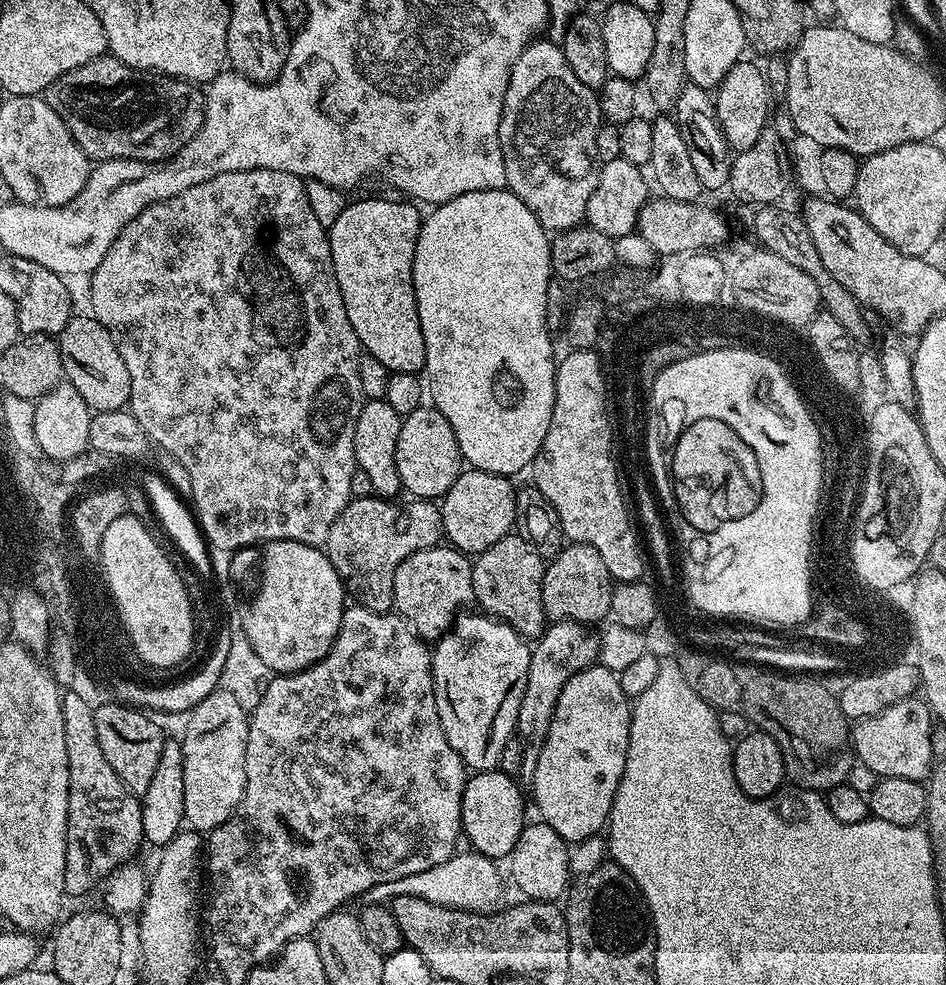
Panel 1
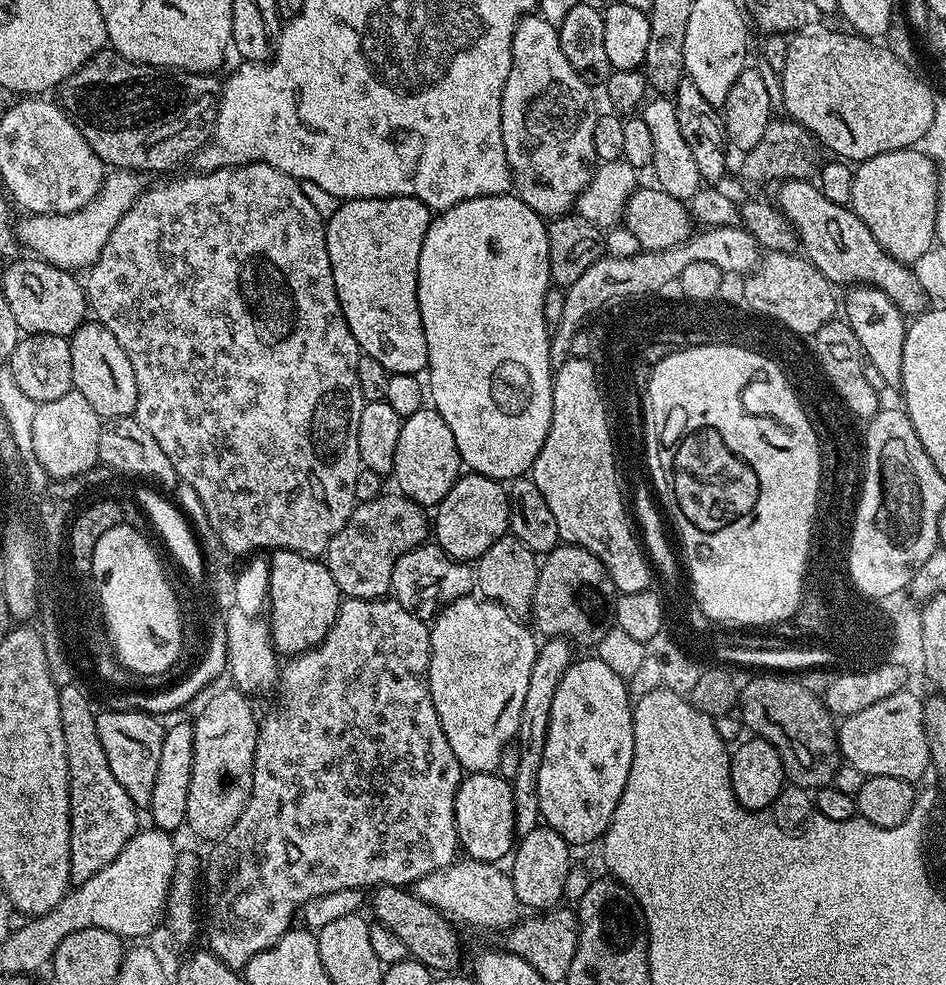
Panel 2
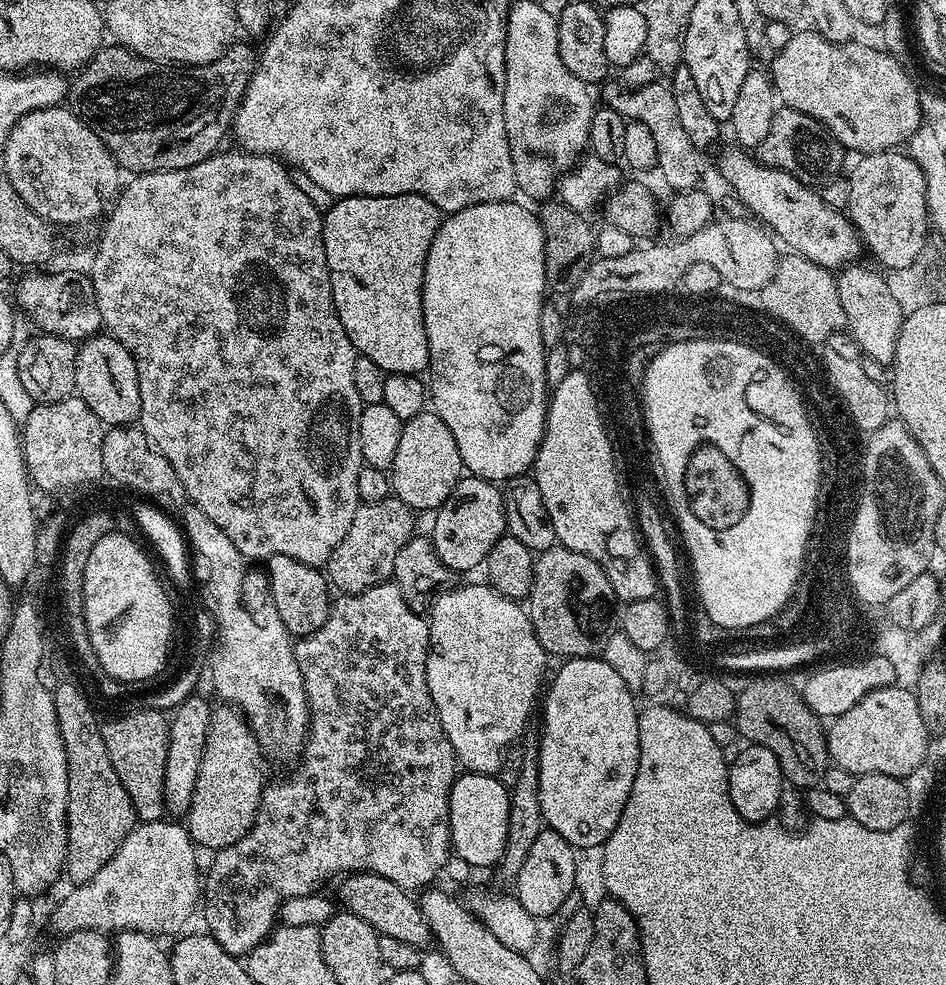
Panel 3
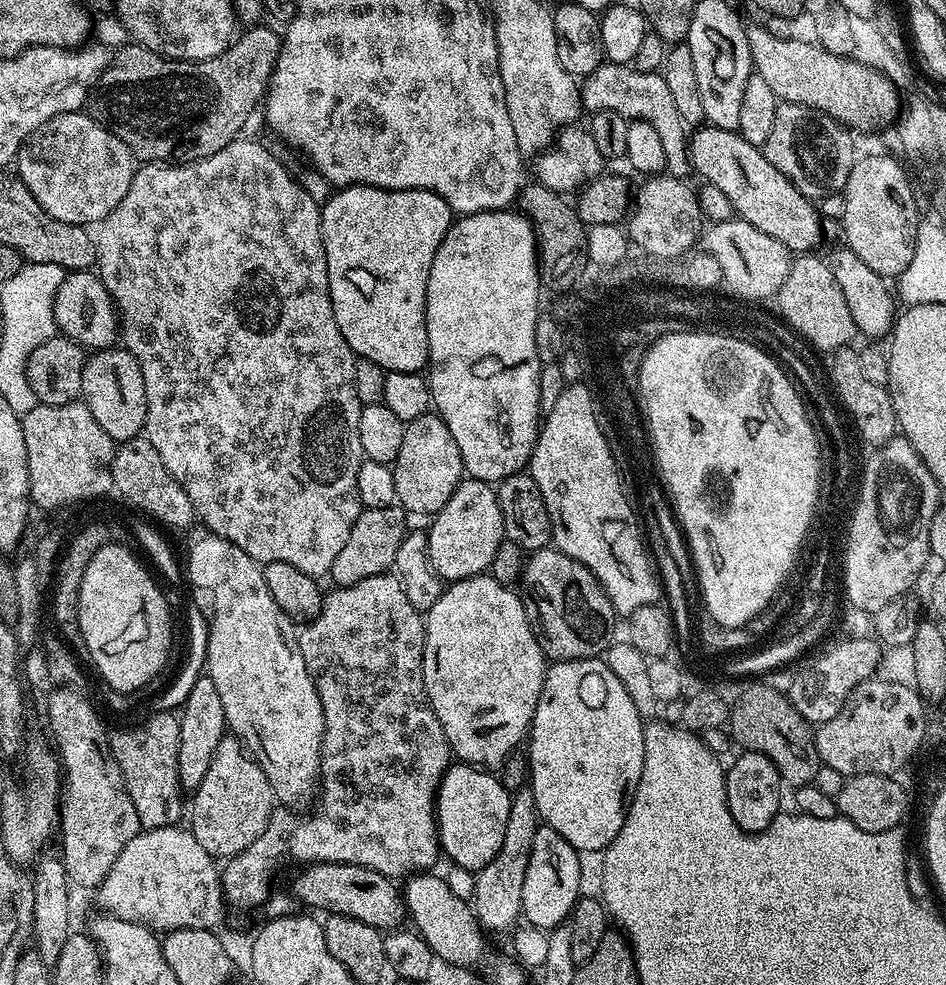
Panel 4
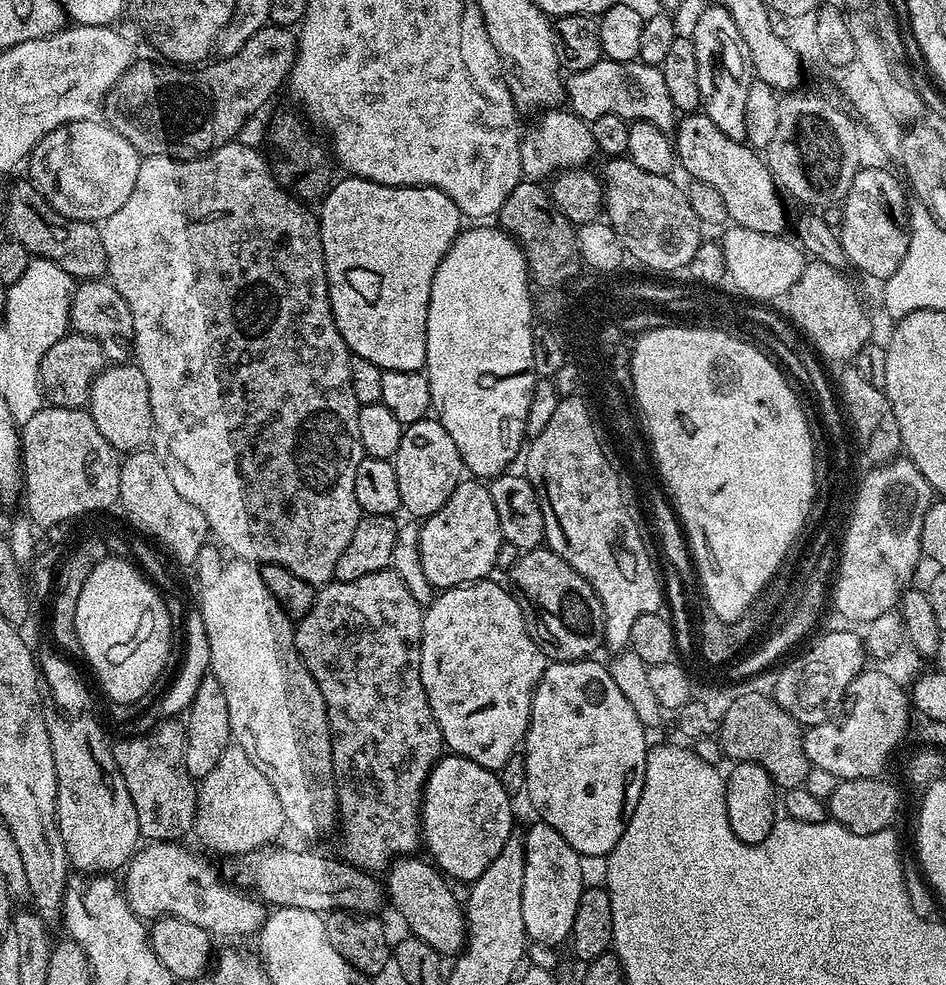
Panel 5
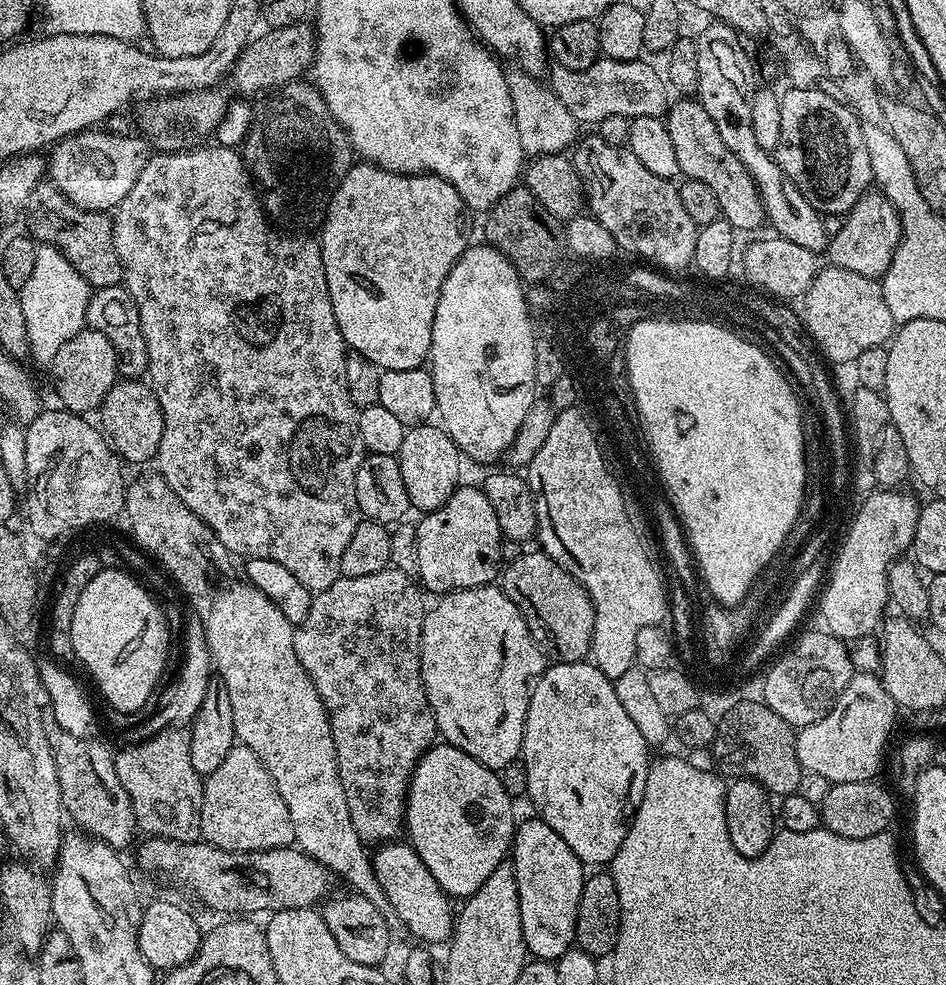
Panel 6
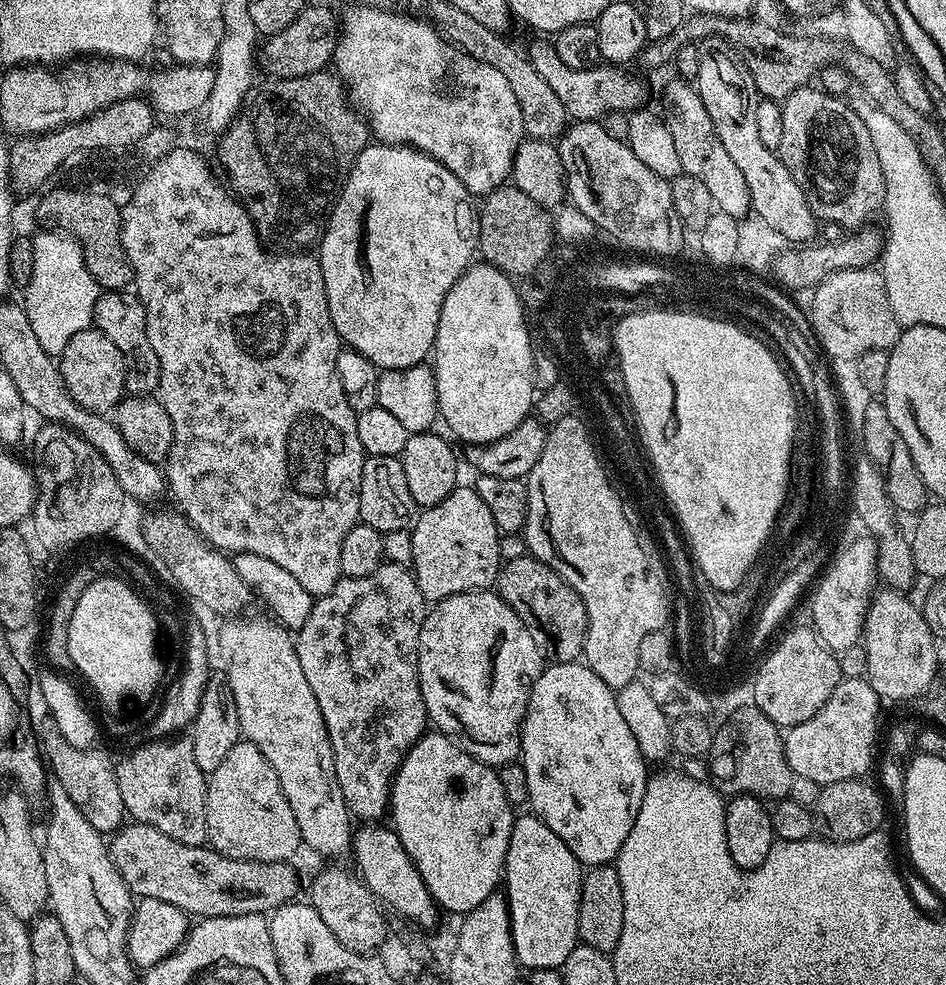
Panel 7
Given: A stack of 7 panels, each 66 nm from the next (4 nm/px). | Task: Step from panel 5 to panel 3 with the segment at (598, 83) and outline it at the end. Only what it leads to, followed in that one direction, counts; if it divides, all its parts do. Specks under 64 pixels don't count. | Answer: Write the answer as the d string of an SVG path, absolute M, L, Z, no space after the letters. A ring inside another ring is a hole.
M608 82L603 85L603 103L607 107L618 110L628 120L637 120L650 126L650 134L654 134L654 143L658 149L658 162L656 168L660 176L672 187L673 193L685 192L695 189L700 180L701 149L690 142L682 121L678 118L678 106L674 103L674 94L667 83L657 82L641 88L625 87L620 82Z

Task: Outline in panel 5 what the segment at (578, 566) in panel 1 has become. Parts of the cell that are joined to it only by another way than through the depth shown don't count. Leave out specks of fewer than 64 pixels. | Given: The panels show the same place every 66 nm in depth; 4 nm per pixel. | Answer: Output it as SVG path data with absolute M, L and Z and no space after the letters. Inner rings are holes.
M541 546L521 551L514 566L507 569L506 576L512 579L510 584L514 590L522 590L526 594L526 598L528 596L538 598L544 606L548 606L548 612L546 612L548 618L534 620L534 622L548 622L548 628L528 628L528 632L531 636L538 632L554 632L558 636L558 640L554 640L544 652L549 661L582 660L591 657L599 648L602 648L604 644L604 611L598 594L594 594L594 586L590 586L590 582L586 582L586 578L582 578L582 574L578 574L578 570L574 570L574 566L570 566L562 557L554 554L551 548Z

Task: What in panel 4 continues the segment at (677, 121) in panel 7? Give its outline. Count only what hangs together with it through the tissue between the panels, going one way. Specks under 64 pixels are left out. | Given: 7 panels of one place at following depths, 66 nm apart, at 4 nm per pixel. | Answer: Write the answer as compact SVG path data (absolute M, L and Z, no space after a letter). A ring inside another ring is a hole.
M700 127L704 128L693 131L688 142L692 172L700 175L701 181L722 190L739 219L750 222L750 226L762 230L762 234L770 234L770 238L782 242L789 253L808 254L816 250L822 225L817 205L805 198L786 174L774 170L774 166L766 162L763 151L746 142L739 131Z

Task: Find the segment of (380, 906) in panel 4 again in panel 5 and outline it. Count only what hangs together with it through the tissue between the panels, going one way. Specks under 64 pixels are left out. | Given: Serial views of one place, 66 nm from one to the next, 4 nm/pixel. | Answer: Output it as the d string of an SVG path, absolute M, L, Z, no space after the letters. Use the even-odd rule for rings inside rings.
M265 846L258 850L250 850L241 856L229 856L223 861L222 872L225 877L237 889L251 894L258 900L272 908L297 908L298 910L314 910L321 914L334 911L362 912L365 914L376 914L381 910L380 903L385 903L386 888L380 884L375 875L349 864L343 858L335 860L332 856L323 856L320 852L311 852L308 848L276 848L277 846Z

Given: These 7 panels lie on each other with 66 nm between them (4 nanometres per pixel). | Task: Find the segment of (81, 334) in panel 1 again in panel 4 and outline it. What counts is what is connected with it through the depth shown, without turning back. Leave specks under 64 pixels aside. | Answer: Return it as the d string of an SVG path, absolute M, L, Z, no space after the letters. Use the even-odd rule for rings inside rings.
M123 346L115 348L101 348L93 351L85 359L82 370L82 403L94 414L94 422L106 430L106 434L114 442L137 439L143 433L146 422L146 386L142 382L142 370L138 366L138 358L130 354Z

